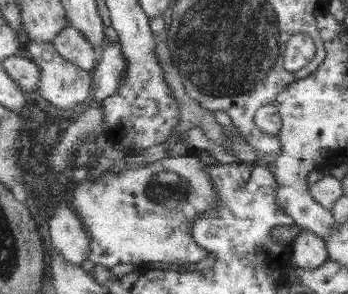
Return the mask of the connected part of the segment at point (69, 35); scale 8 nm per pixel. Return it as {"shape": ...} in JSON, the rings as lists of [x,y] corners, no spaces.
{"shape":[[[70,25],[62,30],[62,35],[54,42],[58,51],[70,62],[81,66],[84,70],[93,71],[100,62],[101,53],[88,40],[82,30]]]}

